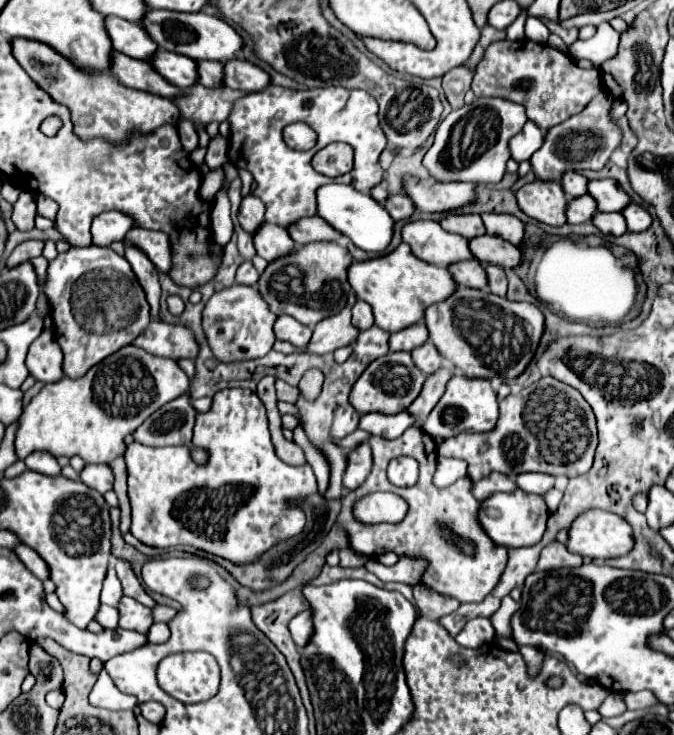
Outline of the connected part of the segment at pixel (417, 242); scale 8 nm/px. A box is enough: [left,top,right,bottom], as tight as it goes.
[402,221,474,265]

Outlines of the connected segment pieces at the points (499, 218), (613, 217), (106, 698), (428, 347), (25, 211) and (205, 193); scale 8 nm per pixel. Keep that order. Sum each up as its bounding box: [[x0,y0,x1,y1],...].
[[482,213,526,247],[592,213,628,235],[90,669,138,711],[412,341,442,375],[12,191,36,231],[200,167,224,201]]

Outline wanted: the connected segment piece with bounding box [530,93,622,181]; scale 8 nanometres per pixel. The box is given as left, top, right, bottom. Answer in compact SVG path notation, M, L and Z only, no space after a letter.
M600 93L598 97L594 97L590 105L586 105L586 109L578 117L570 117L568 121L552 127L546 133L544 145L530 159L532 171L538 181L560 181L562 173L566 171L584 171L584 169L598 171L604 167L610 153L620 145L622 139L620 129L608 117L610 105L612 97L608 93Z

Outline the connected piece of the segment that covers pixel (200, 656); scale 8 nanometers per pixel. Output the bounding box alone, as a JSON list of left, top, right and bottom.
[158,653,220,703]

